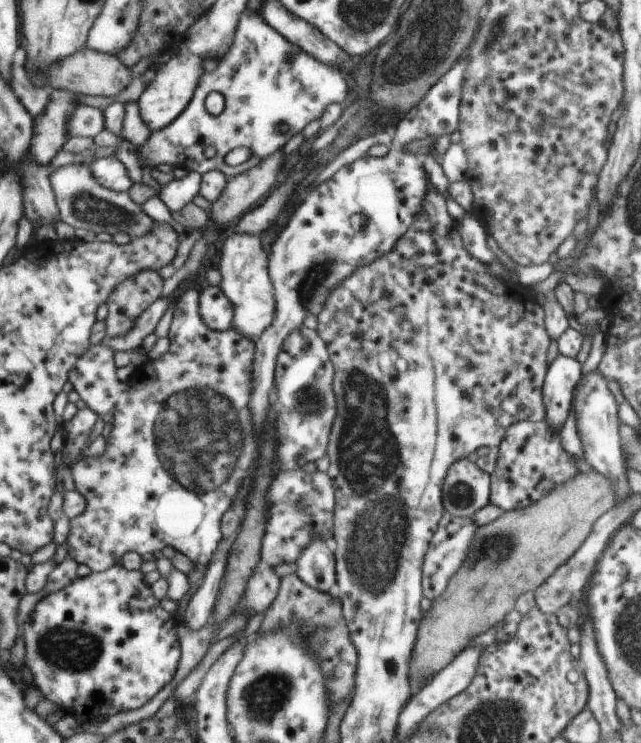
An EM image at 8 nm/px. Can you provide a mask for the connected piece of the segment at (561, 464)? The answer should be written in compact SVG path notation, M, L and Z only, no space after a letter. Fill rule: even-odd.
M520 421L508 429L506 438L498 446L497 466L492 474L490 503L500 506L504 513L520 509L546 496L552 488L571 480L578 474L573 456L560 444L560 433L543 421Z

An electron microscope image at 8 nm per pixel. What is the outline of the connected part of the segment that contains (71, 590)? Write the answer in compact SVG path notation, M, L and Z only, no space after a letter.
M117 564L107 571L93 571L85 577L78 577L68 588L64 588L60 592L50 593L42 599L24 624L23 634L27 649L26 667L32 670L36 687L41 690L45 698L64 707L67 711L75 710L76 716L83 716L83 722L102 722L102 720L108 720L108 718L121 712L138 710L142 706L146 706L150 700L154 700L176 678L183 657L181 642L181 628L183 626L174 614L164 610L162 600L156 598L151 585L146 584L145 575L141 569L128 570L126 566Z

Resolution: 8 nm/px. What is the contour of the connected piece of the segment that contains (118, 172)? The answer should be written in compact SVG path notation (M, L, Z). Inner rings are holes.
M116 156L93 161L92 170L94 170L98 182L106 188L128 192L134 186L135 182L128 172L128 166Z

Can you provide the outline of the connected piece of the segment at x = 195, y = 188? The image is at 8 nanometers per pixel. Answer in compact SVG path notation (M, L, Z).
M191 171L183 179L174 179L160 188L160 198L171 212L181 211L201 194L204 175Z

